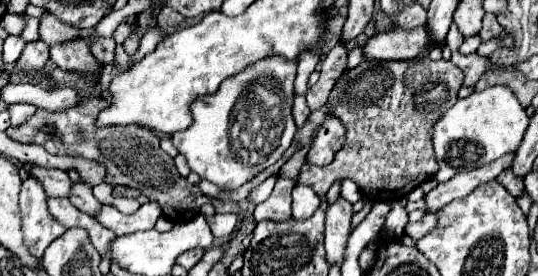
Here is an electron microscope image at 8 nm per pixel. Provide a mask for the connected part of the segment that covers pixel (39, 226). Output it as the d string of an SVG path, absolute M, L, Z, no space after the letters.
M29 177L21 185L19 193L19 215L21 215L21 229L23 241L29 253L37 259L43 257L45 249L61 237L67 227L63 227L47 209L47 195L43 193L41 185Z

